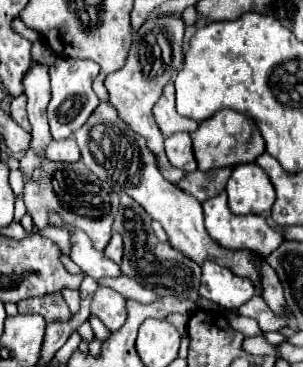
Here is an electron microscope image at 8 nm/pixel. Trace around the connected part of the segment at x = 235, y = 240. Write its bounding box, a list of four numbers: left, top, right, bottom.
[202,192,284,256]

